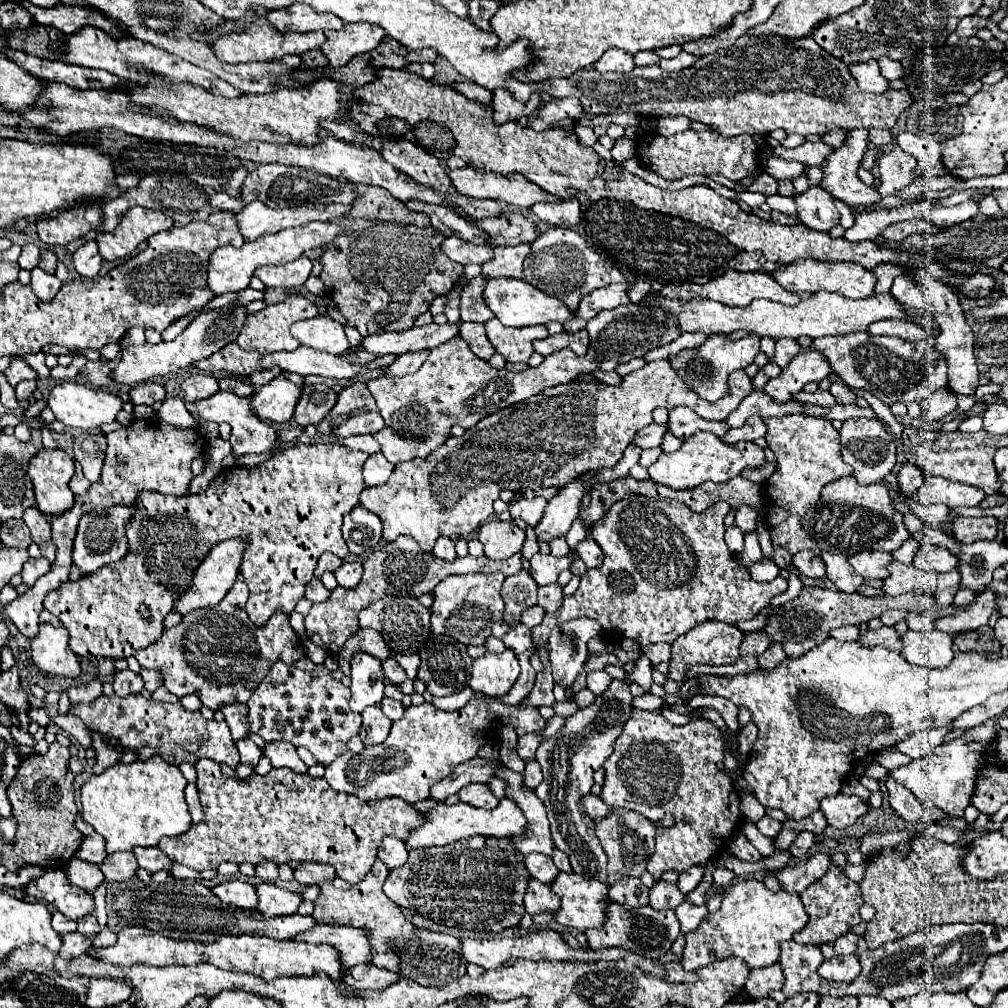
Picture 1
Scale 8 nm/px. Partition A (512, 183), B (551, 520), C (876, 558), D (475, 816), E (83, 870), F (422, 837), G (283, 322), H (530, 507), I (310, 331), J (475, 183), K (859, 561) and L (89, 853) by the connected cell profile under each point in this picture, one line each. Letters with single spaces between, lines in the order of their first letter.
A J
B
C K
D F
E
G
H
I
L

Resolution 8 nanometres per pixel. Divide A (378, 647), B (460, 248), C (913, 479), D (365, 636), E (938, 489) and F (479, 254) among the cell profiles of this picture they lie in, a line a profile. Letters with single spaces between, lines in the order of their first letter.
A D
B F
C
E

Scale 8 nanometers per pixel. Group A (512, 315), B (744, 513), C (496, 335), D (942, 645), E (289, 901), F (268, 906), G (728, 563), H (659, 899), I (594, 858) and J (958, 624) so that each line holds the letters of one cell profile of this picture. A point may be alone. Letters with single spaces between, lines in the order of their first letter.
A
B
C
D
E F
G
H
I
J

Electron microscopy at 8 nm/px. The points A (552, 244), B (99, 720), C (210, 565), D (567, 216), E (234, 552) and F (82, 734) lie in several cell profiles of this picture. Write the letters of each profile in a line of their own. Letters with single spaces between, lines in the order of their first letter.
A
B
C E
D
F

